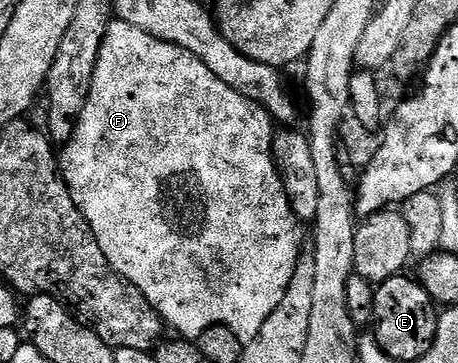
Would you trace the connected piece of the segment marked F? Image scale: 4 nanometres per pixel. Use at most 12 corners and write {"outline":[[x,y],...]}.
{"outline":[[110,20],[59,168],[168,328],[303,252],[265,110]]}

